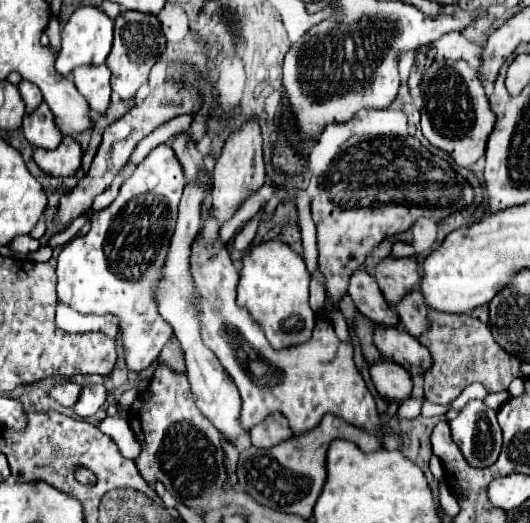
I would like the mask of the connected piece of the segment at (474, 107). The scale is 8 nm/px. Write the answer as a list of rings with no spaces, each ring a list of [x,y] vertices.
[[[433,60],[421,78],[421,100],[421,132],[433,146],[449,152],[465,168],[483,158],[495,118],[475,68],[465,60]]]

